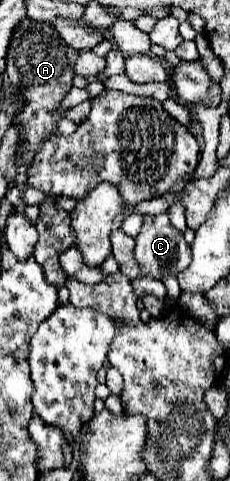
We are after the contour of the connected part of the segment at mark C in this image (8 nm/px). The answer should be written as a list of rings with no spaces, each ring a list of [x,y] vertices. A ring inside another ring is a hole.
[[[147,214],[135,240],[135,258],[147,276],[163,278],[177,274],[191,262],[191,250],[183,234],[169,222],[169,214]]]

